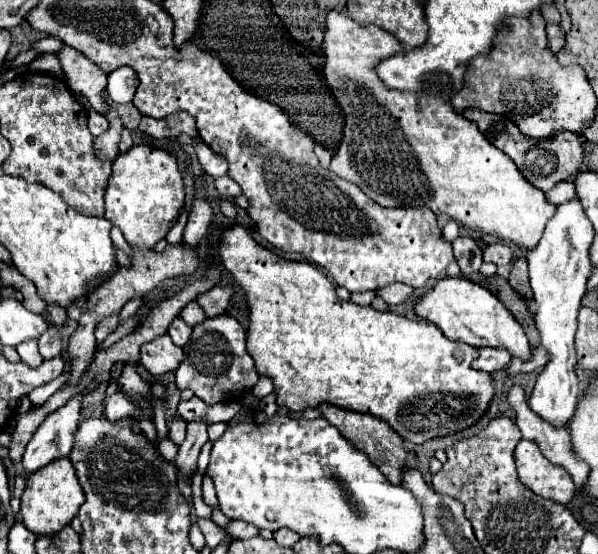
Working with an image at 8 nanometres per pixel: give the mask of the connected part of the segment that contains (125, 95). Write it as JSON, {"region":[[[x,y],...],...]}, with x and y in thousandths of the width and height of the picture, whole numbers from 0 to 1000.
{"region":[[[199,121],[182,135],[179,164],[186,168],[189,186],[216,186],[229,161],[229,135],[216,121]]]}

